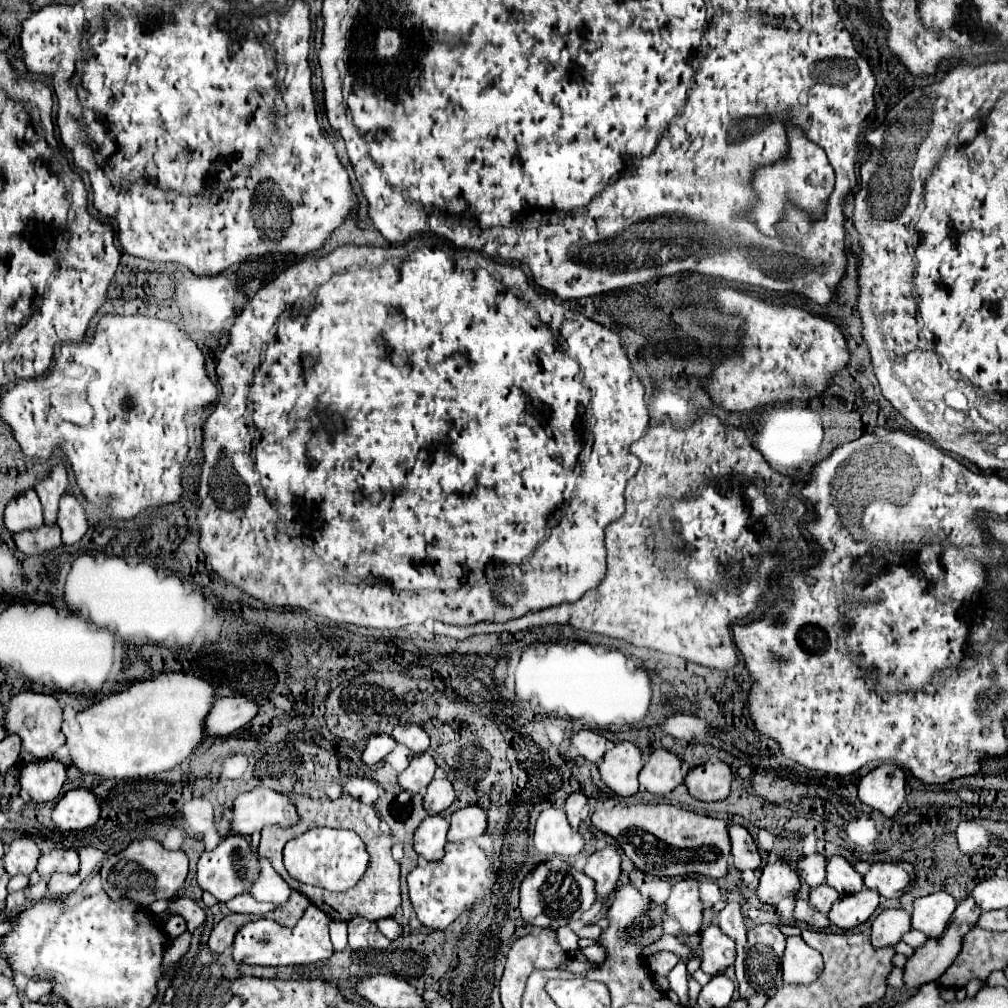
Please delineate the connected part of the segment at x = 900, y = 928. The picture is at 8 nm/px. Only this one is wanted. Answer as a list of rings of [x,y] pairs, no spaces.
[[[884,909],[872,923],[872,947],[894,947],[910,929],[910,915],[904,909]]]

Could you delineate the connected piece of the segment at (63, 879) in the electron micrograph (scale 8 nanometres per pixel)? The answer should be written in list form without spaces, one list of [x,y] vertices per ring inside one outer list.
[[[54,873],[48,881],[48,891],[52,893],[52,897],[62,897],[68,895],[72,891],[78,889],[80,885],[80,875],[68,875],[68,873]]]

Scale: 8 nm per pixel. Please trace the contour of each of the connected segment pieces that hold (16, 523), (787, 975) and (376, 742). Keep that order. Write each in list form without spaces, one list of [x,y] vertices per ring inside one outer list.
[[[26,489],[22,495],[10,499],[4,511],[4,523],[12,533],[42,525],[42,507],[34,489]]]
[[[788,937],[782,971],[784,983],[812,983],[822,971],[822,955],[808,947],[802,937]]]
[[[374,735],[370,741],[368,741],[368,745],[366,745],[366,749],[364,749],[364,753],[362,753],[362,761],[364,763],[368,763],[368,765],[374,765],[374,763],[378,763],[388,751],[392,751],[392,747],[396,745],[396,741],[392,739],[392,737],[388,737],[388,735]]]

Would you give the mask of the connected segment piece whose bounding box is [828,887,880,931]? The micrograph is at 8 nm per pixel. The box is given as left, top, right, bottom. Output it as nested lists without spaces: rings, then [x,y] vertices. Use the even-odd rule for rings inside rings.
[[[864,887],[860,893],[856,895],[848,895],[838,899],[828,917],[834,925],[838,925],[844,931],[850,931],[854,927],[858,927],[860,923],[864,923],[878,907],[878,899],[880,895],[868,887]]]

